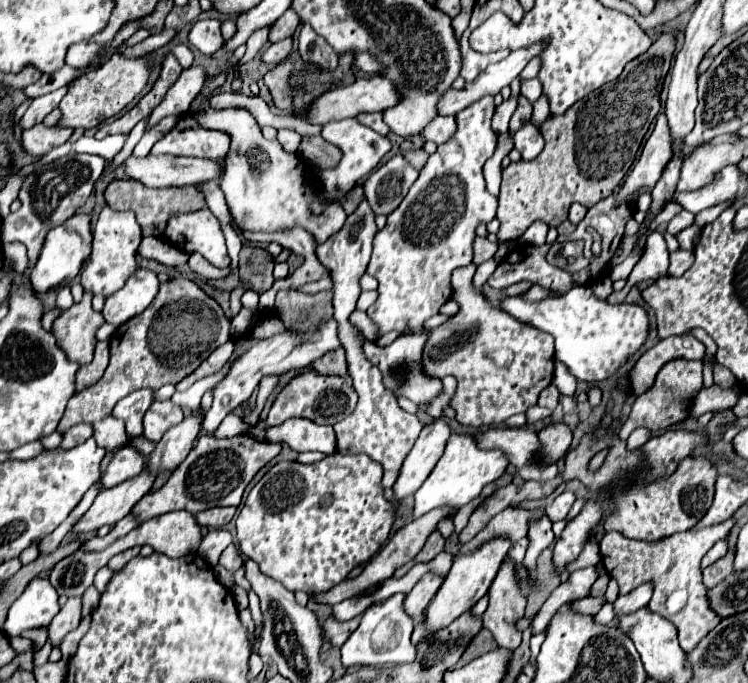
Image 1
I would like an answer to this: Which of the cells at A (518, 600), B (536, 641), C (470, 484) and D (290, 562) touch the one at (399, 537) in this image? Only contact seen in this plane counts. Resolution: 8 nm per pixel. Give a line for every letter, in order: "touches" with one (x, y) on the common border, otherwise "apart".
A: apart
B: apart
C: touches (436, 509)
D: touches (330, 588)

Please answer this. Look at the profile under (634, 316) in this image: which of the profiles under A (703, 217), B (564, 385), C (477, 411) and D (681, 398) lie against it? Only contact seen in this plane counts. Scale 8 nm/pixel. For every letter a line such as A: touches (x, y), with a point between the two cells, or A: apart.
A: apart
B: touches (566, 369)
C: touches (533, 328)
D: apart

